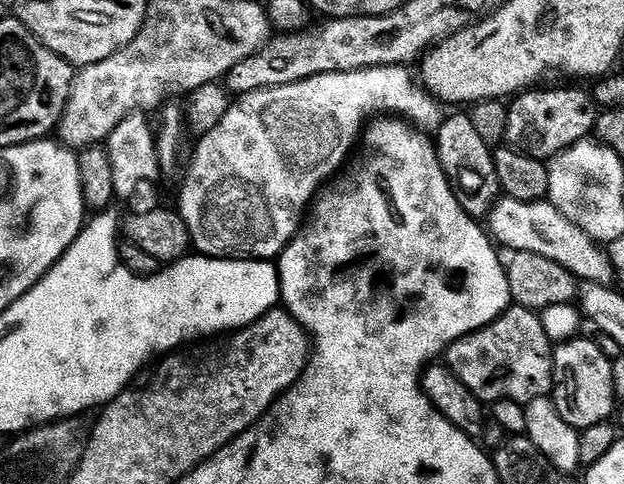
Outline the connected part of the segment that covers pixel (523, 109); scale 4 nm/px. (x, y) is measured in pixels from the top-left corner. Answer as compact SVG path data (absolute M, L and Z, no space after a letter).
M578 89L540 90L527 90L511 102L507 140L532 158L550 161L595 130L598 105L589 92Z

